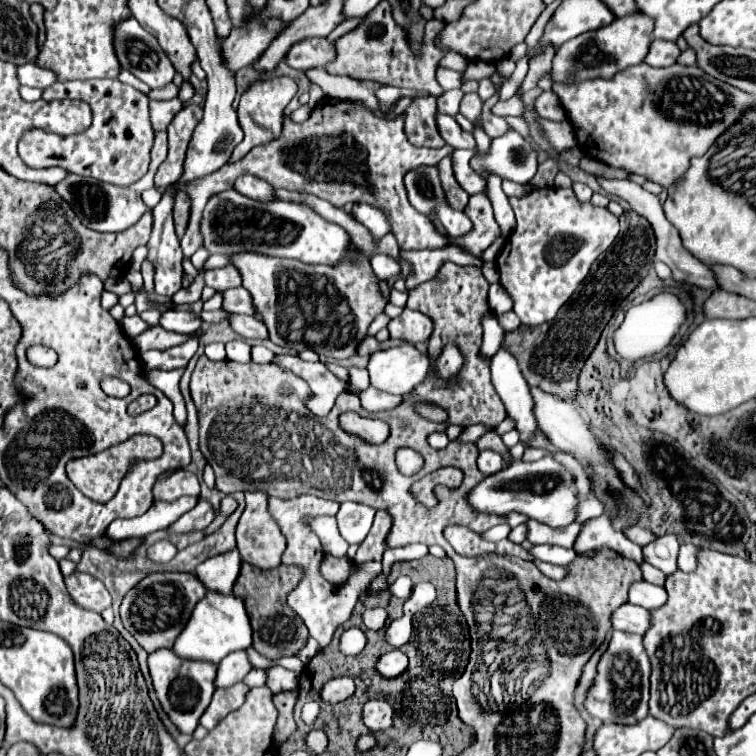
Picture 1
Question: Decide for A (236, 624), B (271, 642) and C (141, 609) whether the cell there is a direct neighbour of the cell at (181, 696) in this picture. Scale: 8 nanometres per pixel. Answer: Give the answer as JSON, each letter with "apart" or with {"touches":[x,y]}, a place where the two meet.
{"A":{"touches":[193,659]},"B":"apart","C":{"touches":[161,648]}}

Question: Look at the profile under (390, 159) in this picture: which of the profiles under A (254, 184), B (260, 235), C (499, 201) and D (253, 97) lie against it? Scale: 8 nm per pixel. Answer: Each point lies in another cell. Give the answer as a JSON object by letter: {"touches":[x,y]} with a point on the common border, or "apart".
{"A":{"touches":[256,177]},"B":{"touches":[203,211]},"C":{"touches":[494,215]},"D":{"touches":[261,143]}}

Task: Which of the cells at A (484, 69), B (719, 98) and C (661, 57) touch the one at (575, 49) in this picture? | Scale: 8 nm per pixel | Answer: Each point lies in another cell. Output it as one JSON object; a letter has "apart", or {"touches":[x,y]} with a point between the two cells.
{"A":"apart","B":{"touches":[599,77]},"C":{"touches":[648,50]}}

